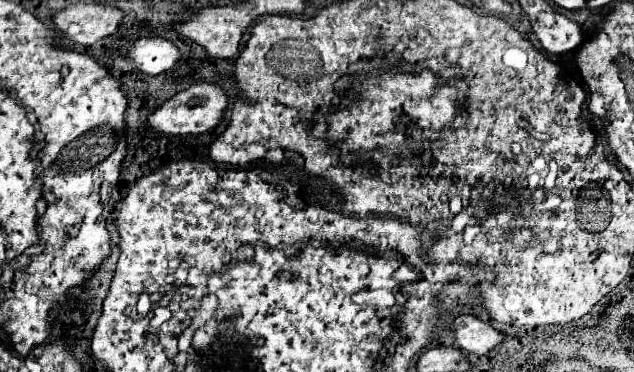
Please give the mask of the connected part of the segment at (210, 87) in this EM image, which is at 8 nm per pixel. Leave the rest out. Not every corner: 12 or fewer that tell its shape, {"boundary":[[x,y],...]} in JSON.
{"boundary":[[190,86],[148,114],[162,134],[204,134],[218,126],[228,96]]}

